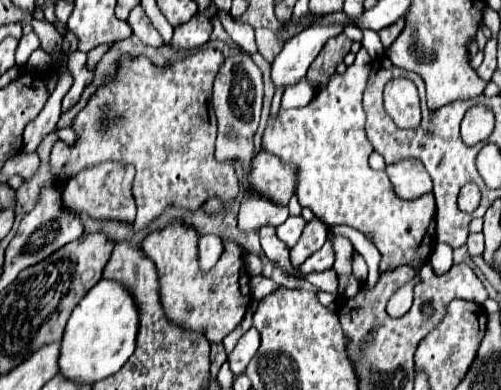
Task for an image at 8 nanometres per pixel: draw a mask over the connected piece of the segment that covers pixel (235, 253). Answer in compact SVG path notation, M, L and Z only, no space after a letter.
M171 223L163 231L151 233L147 239L143 239L141 249L157 267L159 299L161 299L163 311L167 313L169 321L183 329L193 329L193 331L203 333L209 343L221 343L223 337L229 335L237 327L237 323L241 323L241 319L245 315L245 307L249 305L249 277L245 275L243 259L239 253L241 247L235 241L227 241L227 239L225 239L227 247L221 255L221 261L211 271L203 273L197 265L197 241L199 241L199 235L195 231L183 227L181 223Z

